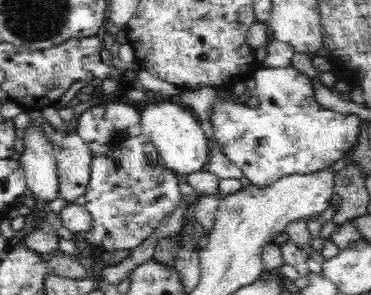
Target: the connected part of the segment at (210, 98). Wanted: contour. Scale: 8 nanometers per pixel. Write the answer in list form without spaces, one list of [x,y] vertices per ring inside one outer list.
[[[203,86],[200,89],[183,90],[179,96],[181,101],[192,108],[200,117],[200,126],[204,129],[208,140],[214,139],[210,116],[218,99],[218,89],[211,86]]]

